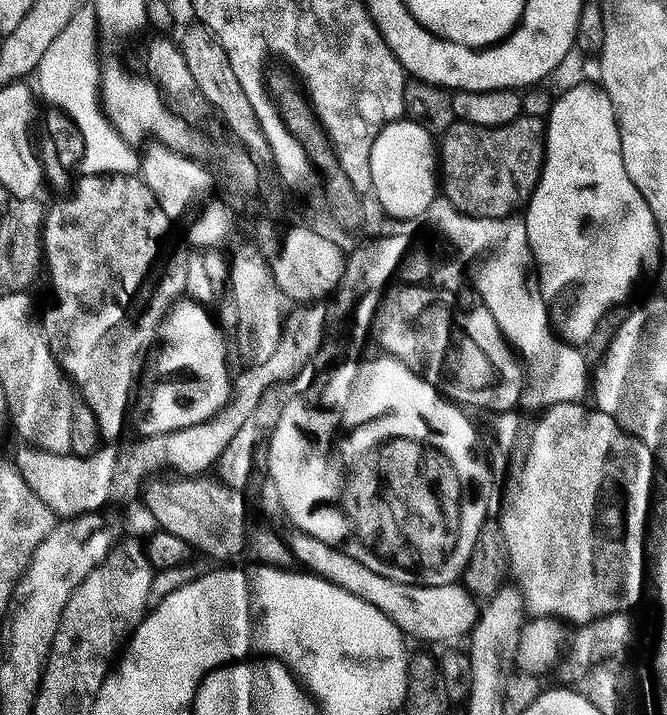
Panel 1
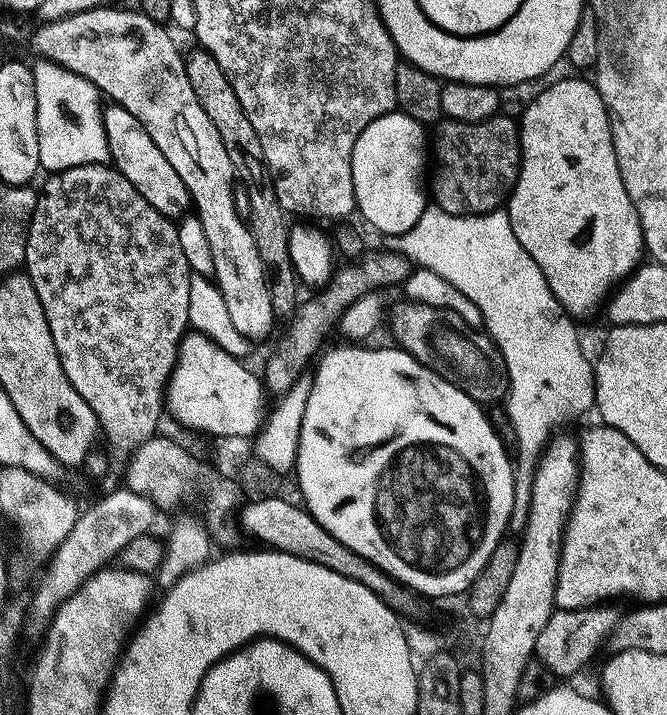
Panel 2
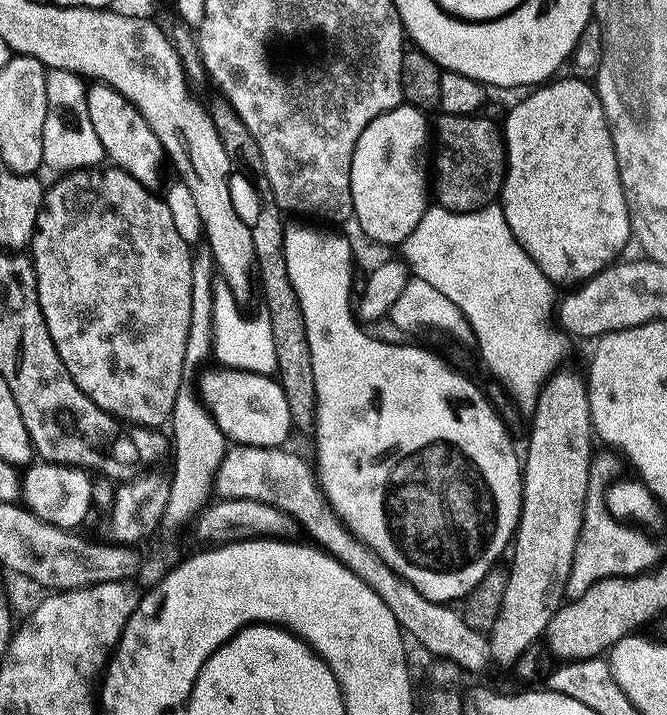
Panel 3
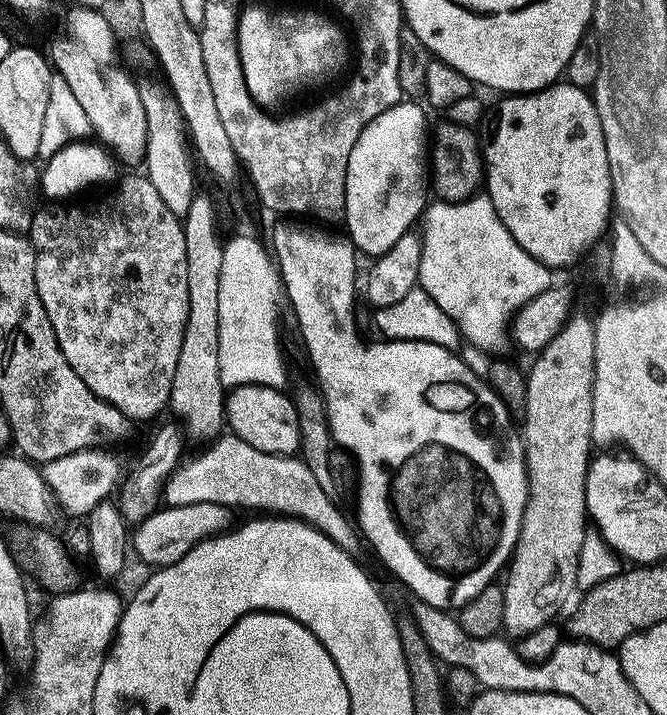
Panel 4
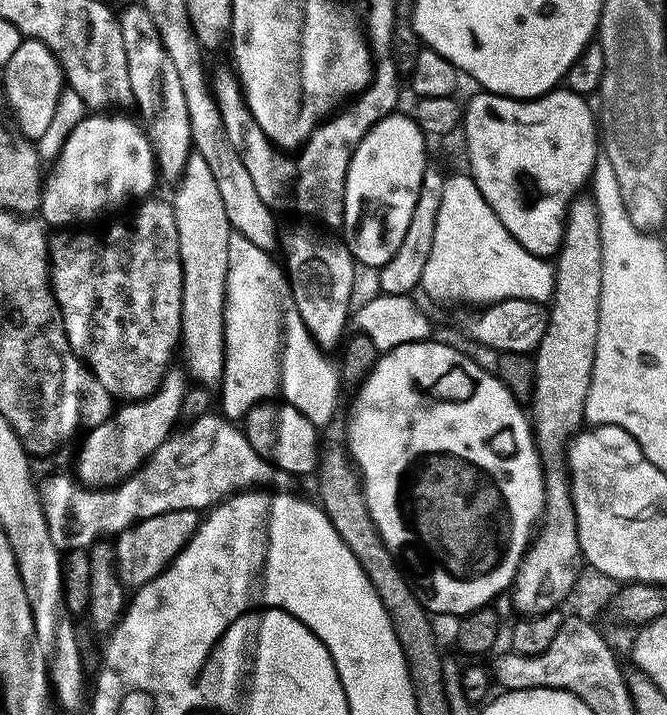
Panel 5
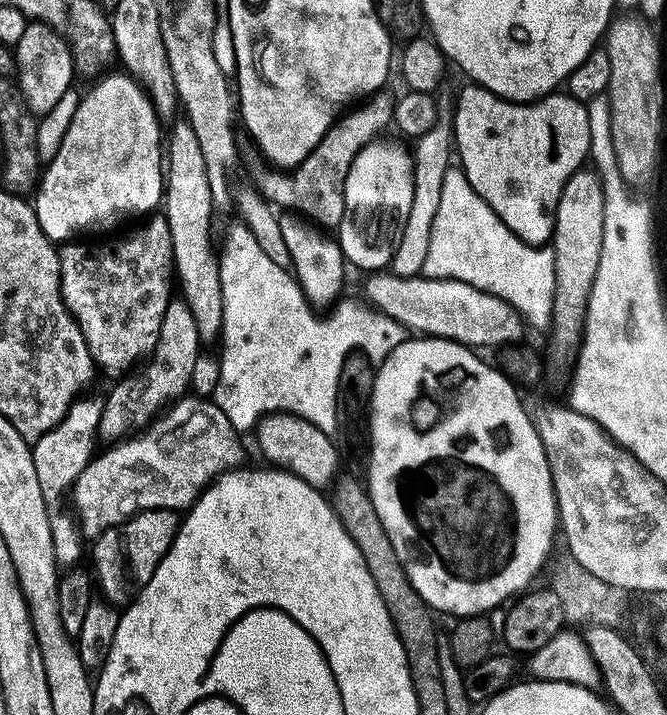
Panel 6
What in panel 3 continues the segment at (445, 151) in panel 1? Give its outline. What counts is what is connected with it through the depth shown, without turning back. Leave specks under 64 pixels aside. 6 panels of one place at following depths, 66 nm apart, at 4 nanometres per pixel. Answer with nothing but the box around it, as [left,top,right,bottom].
[432,115,508,212]

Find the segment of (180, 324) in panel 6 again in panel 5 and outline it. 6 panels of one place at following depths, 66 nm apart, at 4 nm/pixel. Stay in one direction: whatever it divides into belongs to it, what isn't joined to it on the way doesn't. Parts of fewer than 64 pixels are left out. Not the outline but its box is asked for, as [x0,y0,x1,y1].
[75,366,190,490]

